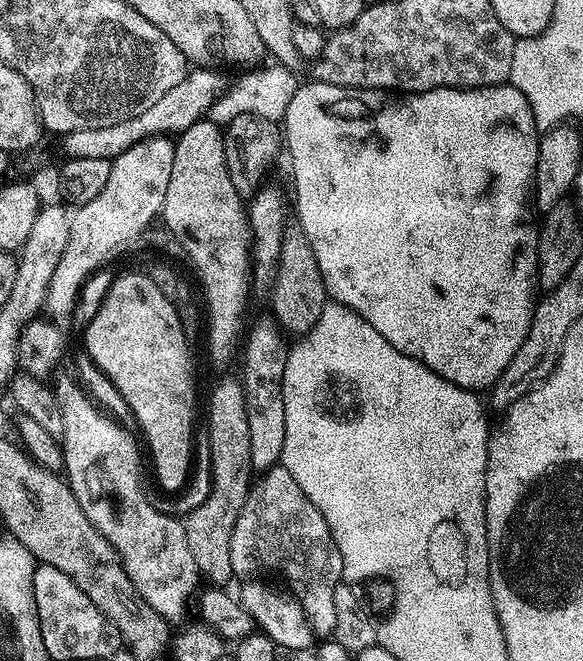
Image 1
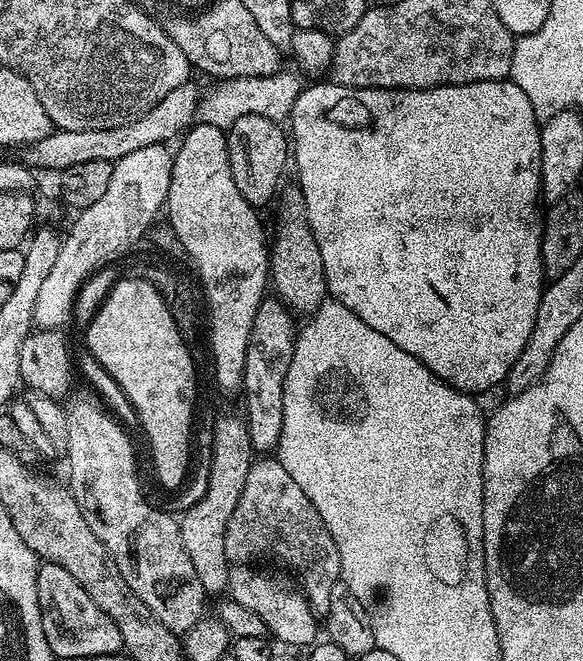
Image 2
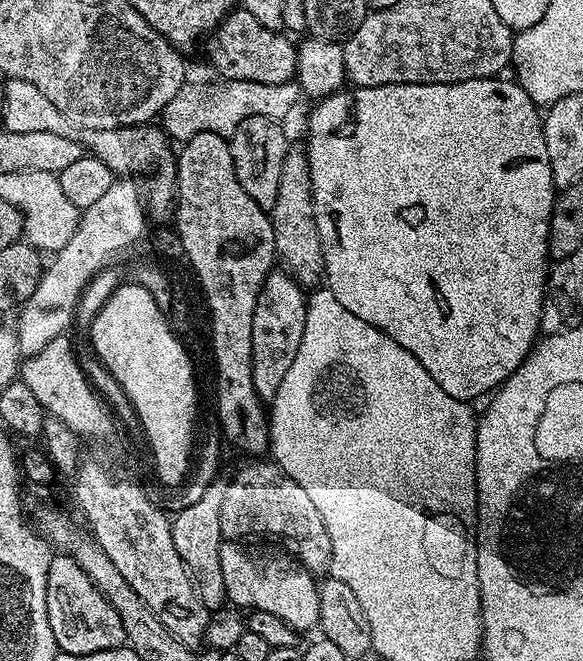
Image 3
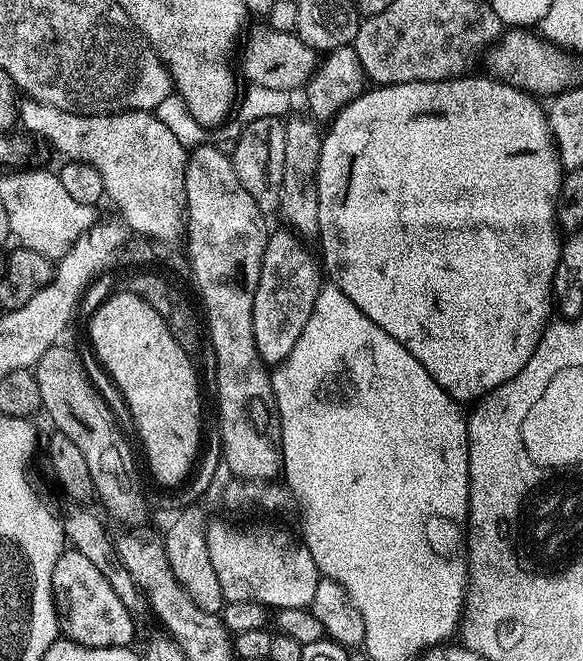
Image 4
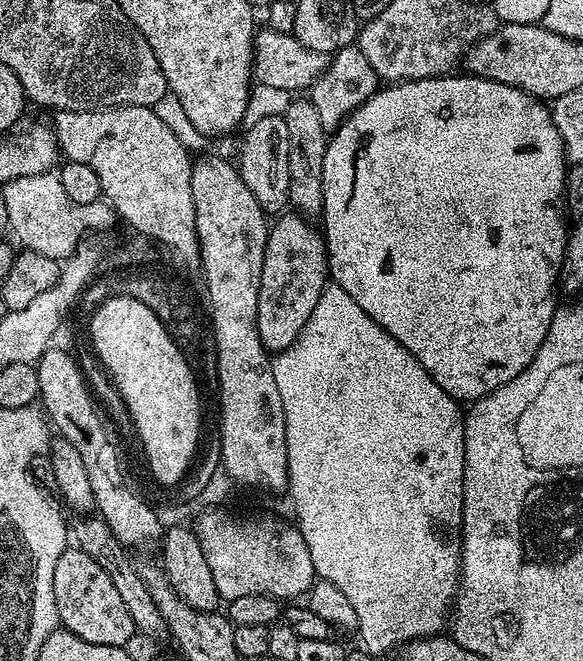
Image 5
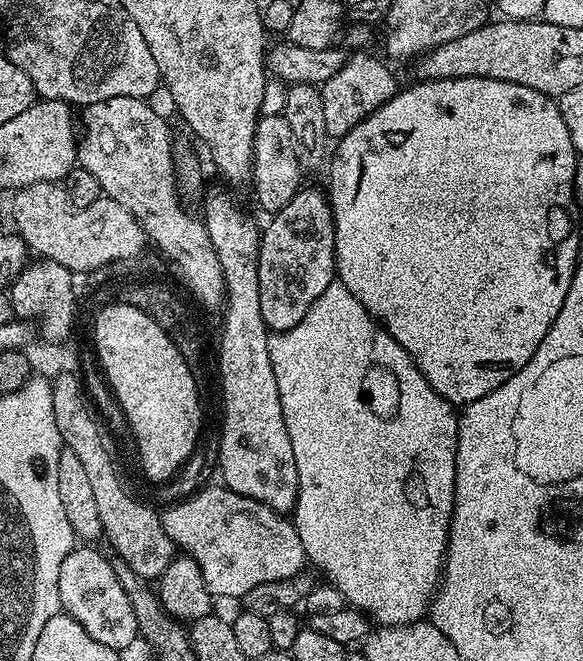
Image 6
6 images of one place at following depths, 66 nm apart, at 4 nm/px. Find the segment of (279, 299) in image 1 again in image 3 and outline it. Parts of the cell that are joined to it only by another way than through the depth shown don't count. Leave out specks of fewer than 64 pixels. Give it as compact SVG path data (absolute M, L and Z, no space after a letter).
M289 147L282 162L282 175L278 177L278 198L270 209L276 255L283 271L289 272L305 289L312 290L324 280L324 255L318 238L318 226L314 218L312 183L308 154L303 147Z

